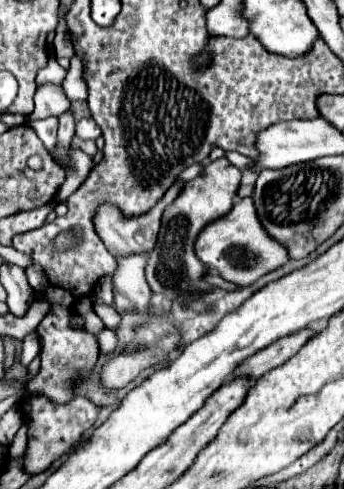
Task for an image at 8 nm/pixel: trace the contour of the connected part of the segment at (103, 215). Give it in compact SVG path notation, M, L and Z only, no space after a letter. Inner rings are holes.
M175 183L171 185L171 189L167 189L167 193L163 195L163 199L153 205L147 213L139 215L139 217L123 217L123 213L119 213L119 209L115 209L115 205L99 205L99 209L95 211L95 231L99 233L99 239L107 245L111 255L131 255L131 253L149 253L155 247L157 241L157 233L161 227L161 215L163 209L173 203L173 199L177 197L177 193L181 191L183 183Z

